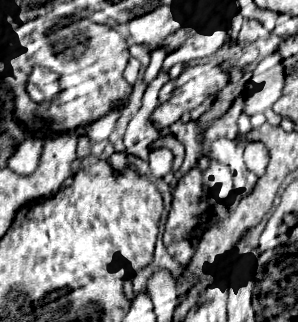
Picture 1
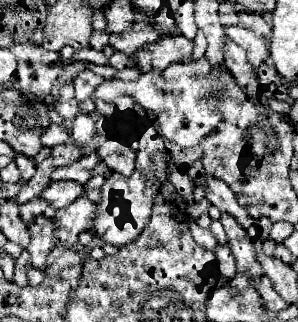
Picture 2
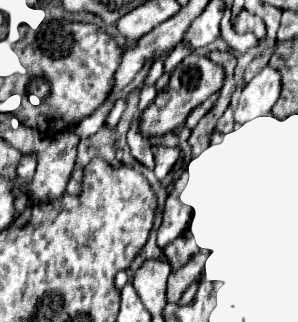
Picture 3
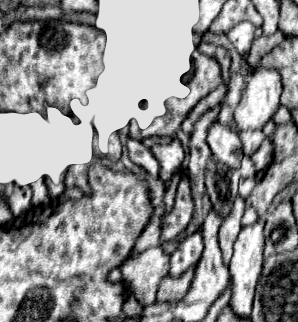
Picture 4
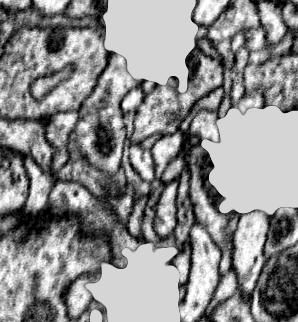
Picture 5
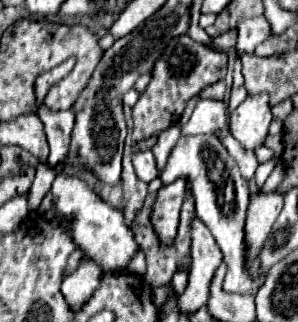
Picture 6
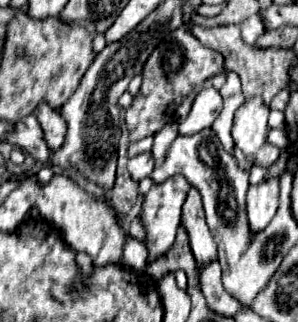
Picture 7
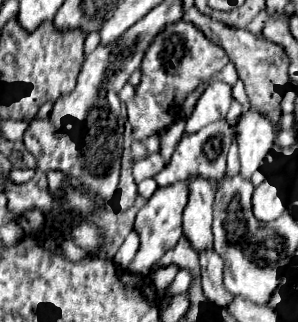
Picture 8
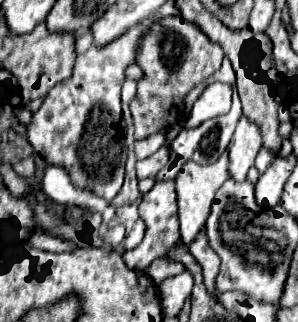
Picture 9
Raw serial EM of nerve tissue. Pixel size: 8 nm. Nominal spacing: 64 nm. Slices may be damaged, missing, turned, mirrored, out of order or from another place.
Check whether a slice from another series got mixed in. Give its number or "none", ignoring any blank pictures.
2

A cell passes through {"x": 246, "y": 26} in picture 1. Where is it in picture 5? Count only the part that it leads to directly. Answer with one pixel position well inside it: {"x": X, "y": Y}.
{"x": 244, "y": 13}

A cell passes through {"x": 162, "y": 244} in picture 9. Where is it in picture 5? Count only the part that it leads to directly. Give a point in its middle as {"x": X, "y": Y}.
{"x": 166, "y": 219}

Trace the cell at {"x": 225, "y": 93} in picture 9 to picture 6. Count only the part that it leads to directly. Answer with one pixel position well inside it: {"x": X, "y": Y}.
{"x": 210, "y": 114}

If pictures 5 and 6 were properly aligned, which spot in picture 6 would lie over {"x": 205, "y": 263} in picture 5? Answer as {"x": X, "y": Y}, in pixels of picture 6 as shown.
{"x": 207, "y": 262}

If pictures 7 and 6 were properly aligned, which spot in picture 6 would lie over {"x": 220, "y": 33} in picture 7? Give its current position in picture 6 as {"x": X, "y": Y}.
{"x": 224, "y": 34}

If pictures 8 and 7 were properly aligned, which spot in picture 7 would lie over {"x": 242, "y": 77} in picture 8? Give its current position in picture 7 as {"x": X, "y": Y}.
{"x": 235, "y": 75}

